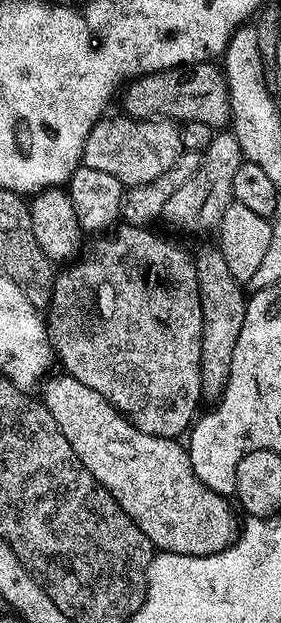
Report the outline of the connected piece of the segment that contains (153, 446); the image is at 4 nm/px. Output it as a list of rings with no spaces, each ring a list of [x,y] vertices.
[[[66,373],[58,374],[52,374],[52,379],[42,384],[41,402],[53,413],[57,429],[65,433],[65,441],[73,445],[73,453],[77,453],[81,465],[93,473],[95,480],[115,498],[121,509],[125,509],[155,548],[178,555],[215,555],[231,546],[237,534],[235,515],[218,490],[206,487],[195,476],[186,446],[179,439],[162,439],[137,429],[108,399],[101,397],[97,389],[81,385],[81,381]]]

